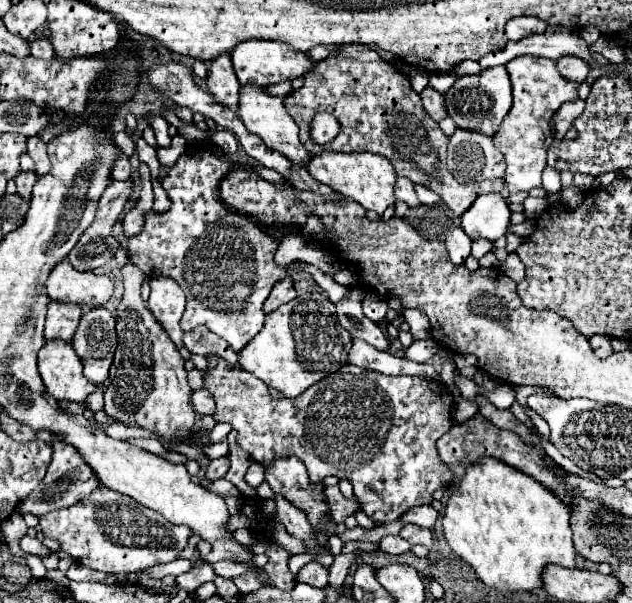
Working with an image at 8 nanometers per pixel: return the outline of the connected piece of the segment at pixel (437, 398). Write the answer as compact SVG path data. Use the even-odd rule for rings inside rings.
M209 355L211 371L205 375L205 389L211 391L217 403L215 421L231 423L237 435L237 445L245 449L257 463L269 463L275 457L299 457L311 481L323 481L327 475L347 479L353 485L355 497L363 505L363 513L377 523L391 523L401 513L415 505L431 505L433 493L441 487L451 487L453 471L441 461L437 453L437 439L445 435L451 425L453 395L437 381L411 375L381 375L377 371L345 365L337 373L327 375L321 383L311 385L297 399L273 399L267 385L239 367L225 365L223 359Z

